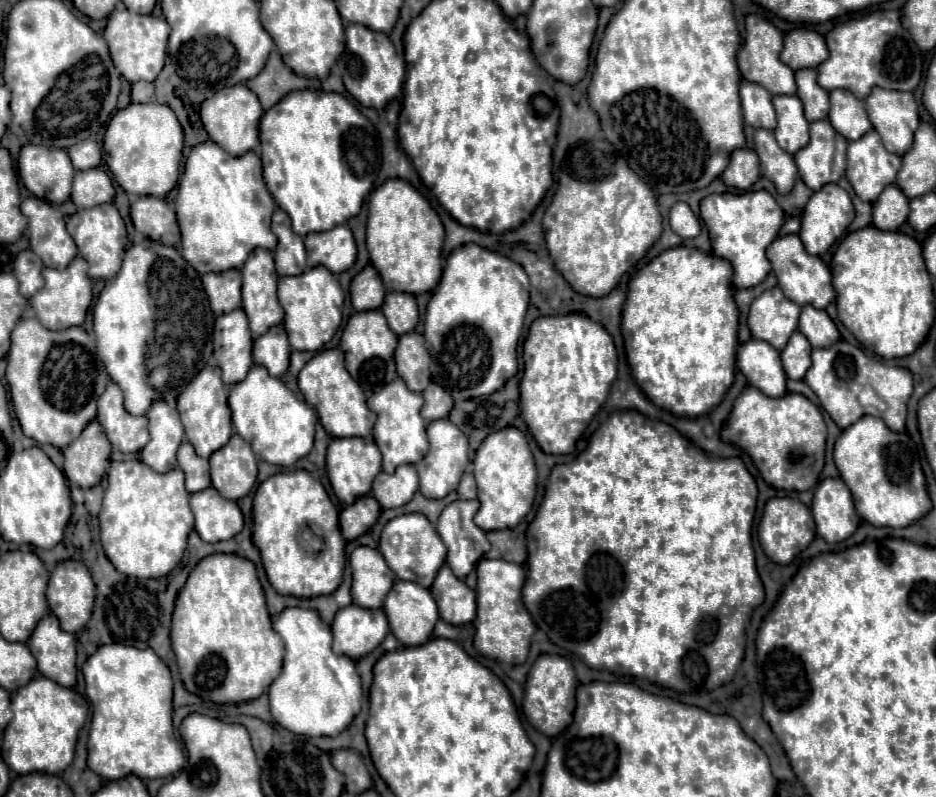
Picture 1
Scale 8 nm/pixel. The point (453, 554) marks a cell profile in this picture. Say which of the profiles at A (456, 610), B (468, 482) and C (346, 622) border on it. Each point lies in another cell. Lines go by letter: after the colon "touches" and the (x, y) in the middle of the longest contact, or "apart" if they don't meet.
A: touches (453, 572)
B: touches (467, 499)
C: apart

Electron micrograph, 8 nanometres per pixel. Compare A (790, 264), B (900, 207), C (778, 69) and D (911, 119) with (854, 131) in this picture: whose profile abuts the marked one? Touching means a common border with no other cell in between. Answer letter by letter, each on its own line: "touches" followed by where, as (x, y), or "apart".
A: apart
B: apart
C: apart
D: touches (867, 114)

